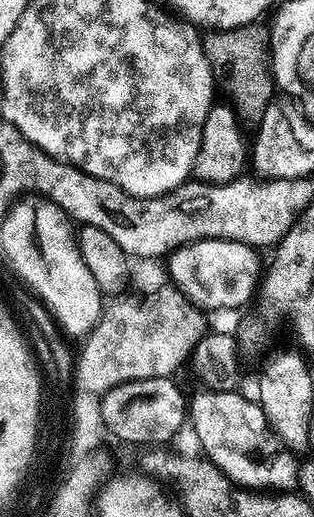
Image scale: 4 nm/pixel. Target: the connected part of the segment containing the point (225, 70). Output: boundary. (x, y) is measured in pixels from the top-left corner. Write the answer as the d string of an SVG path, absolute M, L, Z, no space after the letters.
M258 22L231 30L221 29L208 31L202 37L204 53L212 68L214 83L223 90L228 103L238 119L247 124L260 123L269 103L276 93L276 80L273 79L272 48L270 46L269 28Z

